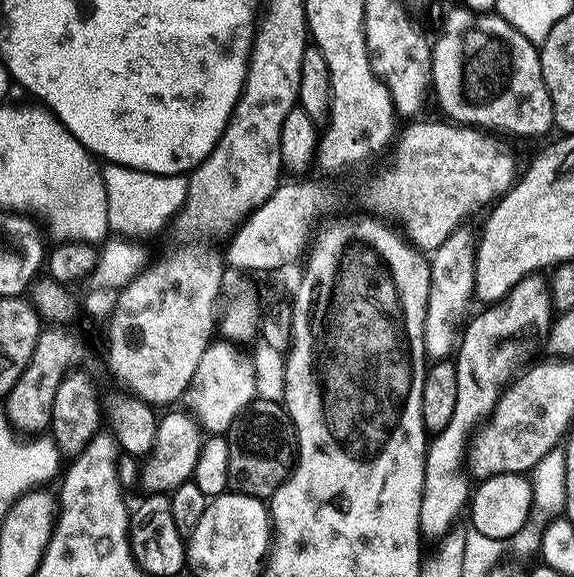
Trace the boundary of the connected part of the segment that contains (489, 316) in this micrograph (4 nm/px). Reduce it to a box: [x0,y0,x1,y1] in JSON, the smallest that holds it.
[419,274,553,537]

